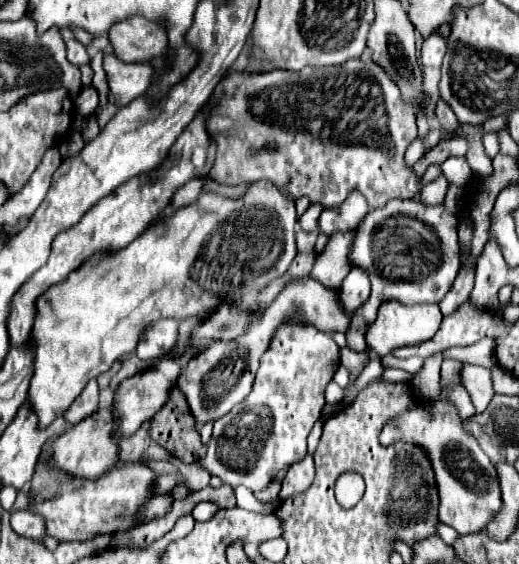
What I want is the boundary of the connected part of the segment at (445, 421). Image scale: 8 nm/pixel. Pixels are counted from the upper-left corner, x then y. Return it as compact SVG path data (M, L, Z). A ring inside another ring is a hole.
M441 393L441 399L435 405L423 409L411 409L389 421L383 427L379 439L381 445L389 445L401 439L405 443L421 445L429 453L441 499L439 521L457 529L461 535L483 531L487 523L493 519L493 515L501 511L503 499L501 499L497 469L489 461L489 457L481 451L477 441L461 429L461 419L457 415L457 409L447 401L445 393Z

